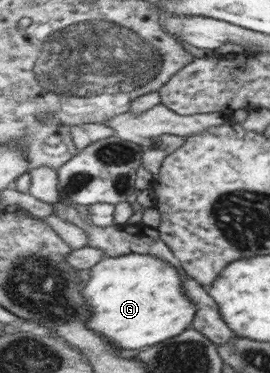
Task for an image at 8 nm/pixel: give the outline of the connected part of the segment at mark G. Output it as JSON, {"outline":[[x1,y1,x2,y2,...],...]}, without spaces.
{"outline":[[150,254,102,258,90,269,84,296,93,317,88,327,108,337,122,351,138,351,182,333,195,319,196,305,182,293,183,280,171,264]]}

